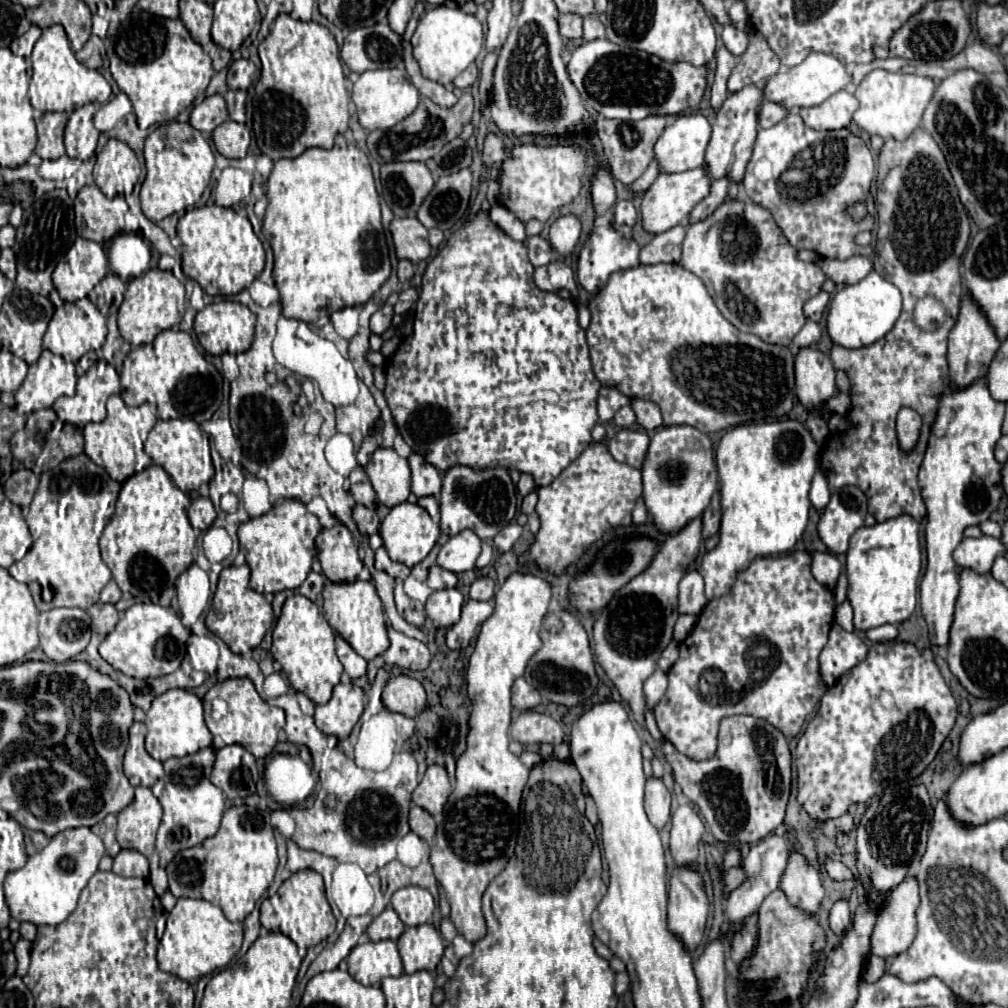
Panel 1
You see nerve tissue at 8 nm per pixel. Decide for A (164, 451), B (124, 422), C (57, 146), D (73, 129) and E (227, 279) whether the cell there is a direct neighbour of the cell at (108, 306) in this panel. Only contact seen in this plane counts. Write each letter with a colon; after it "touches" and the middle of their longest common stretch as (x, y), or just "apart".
A: apart
B: apart
C: apart
D: apart
E: apart

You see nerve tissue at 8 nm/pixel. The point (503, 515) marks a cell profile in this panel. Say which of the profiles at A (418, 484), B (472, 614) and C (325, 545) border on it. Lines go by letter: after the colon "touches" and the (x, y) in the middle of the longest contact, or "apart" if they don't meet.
A: touches (441, 484)
B: apart
C: apart

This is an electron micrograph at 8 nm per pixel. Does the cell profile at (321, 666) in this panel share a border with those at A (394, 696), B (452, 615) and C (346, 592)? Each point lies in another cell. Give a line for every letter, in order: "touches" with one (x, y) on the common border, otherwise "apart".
A: apart
B: apart
C: touches (326, 620)

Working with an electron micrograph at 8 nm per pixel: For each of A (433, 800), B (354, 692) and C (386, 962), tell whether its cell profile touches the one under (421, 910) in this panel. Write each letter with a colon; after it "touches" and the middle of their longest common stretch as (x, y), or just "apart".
A: apart
B: apart
C: apart

